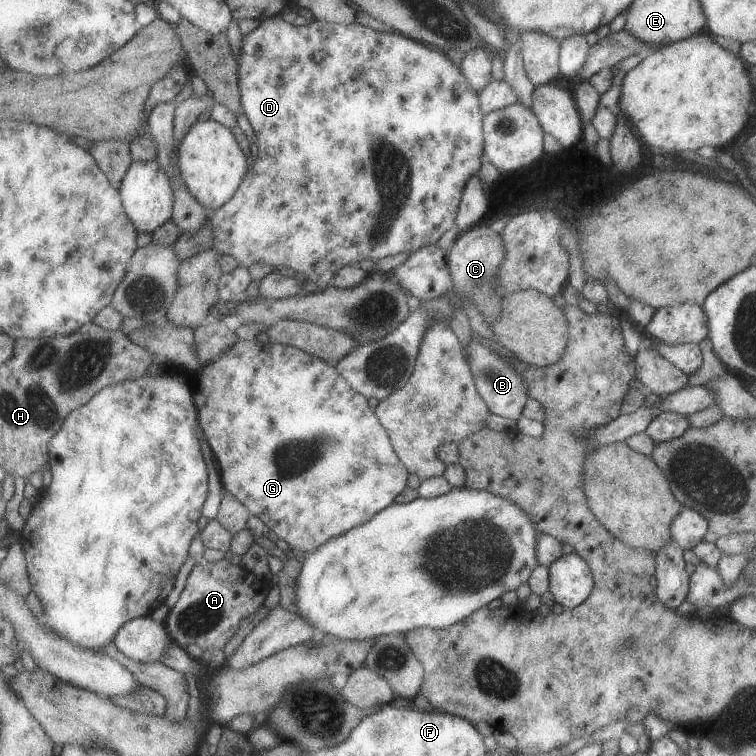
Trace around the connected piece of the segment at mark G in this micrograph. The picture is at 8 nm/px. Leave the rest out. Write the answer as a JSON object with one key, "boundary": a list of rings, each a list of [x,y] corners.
{"boundary":[[[239,339],[225,354],[215,362],[208,363],[196,378],[198,389],[205,396],[205,406],[199,410],[199,420],[206,440],[220,464],[222,479],[227,492],[234,494],[249,510],[272,530],[278,538],[286,541],[293,550],[306,555],[321,549],[332,538],[341,537],[355,527],[364,525],[375,518],[382,510],[395,503],[403,490],[407,488],[410,471],[399,458],[387,429],[379,420],[376,409],[369,406],[367,397],[351,386],[351,383],[339,372],[337,366],[309,354],[300,348],[281,343],[261,343],[259,340]]]}

